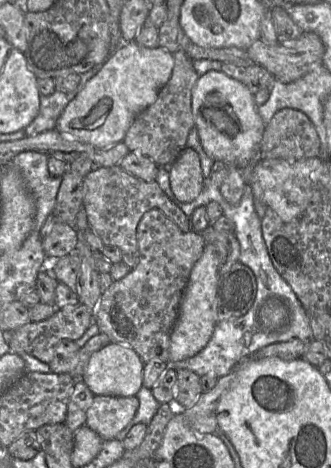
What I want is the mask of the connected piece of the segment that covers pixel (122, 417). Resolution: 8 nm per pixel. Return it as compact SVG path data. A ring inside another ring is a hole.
M95 395L86 412L85 426L96 432L103 441L113 440L133 419L138 407L136 396Z

